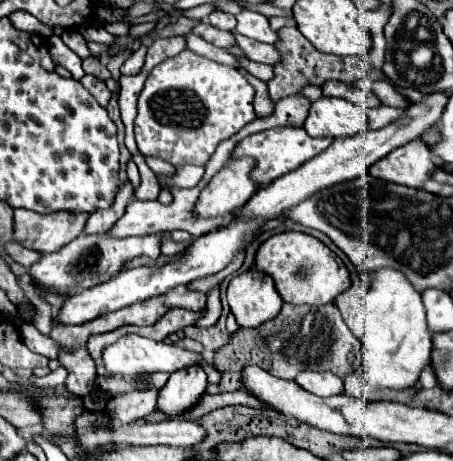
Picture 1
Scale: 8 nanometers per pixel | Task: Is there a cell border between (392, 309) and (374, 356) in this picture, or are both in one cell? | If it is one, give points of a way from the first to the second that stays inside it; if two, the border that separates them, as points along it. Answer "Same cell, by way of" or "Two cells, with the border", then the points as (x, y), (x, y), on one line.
Same cell, by way of (386, 333)

